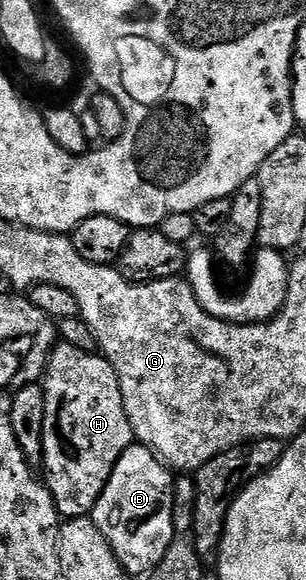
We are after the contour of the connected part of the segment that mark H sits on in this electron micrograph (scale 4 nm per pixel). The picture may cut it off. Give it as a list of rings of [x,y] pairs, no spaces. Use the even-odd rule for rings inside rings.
[[[58,343],[45,367],[43,387],[46,398],[46,417],[43,421],[42,458],[43,480],[61,518],[85,518],[92,513],[99,494],[115,470],[115,462],[134,444],[131,422],[123,406],[123,390],[111,362],[96,351],[84,352],[73,344]]]

